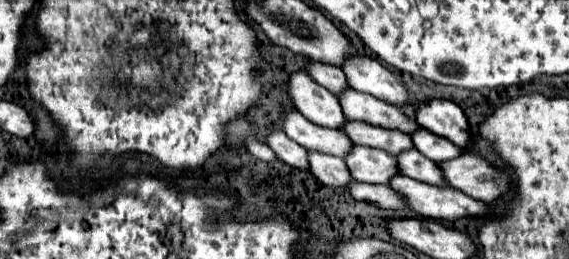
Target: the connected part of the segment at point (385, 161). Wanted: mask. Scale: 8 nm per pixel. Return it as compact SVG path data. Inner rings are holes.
M353 145L353 151L349 151L343 161L355 181L387 185L389 179L397 175L397 161L393 159L393 155L381 149Z

